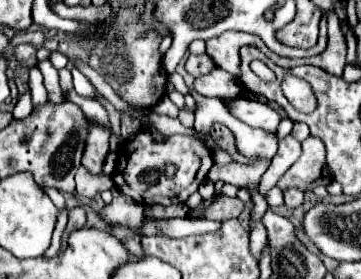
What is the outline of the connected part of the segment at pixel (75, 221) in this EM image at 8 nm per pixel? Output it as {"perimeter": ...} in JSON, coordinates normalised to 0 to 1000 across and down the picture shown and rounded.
{"perimeter":[[[208,742],[208,749],[197,749],[191,756],[191,799],[186,799],[186,821],[180,821],[180,849],[175,849],[175,885],[180,885],[180,857],[186,857],[186,842],[197,835],[197,828],[208,828],[208,821],[224,821],[235,806],[235,756],[224,749],[224,742]]]}

